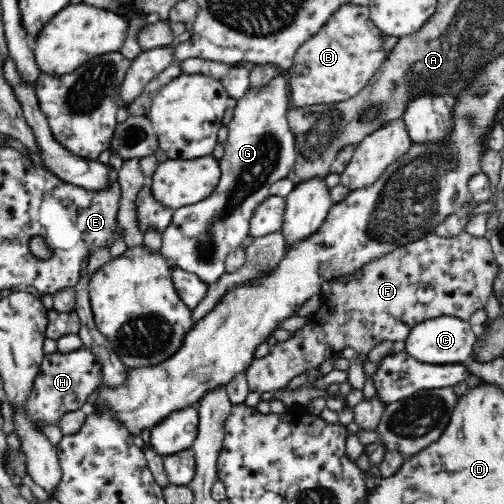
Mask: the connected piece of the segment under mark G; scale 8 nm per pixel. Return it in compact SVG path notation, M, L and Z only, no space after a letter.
M279 74L268 86L249 90L241 99L234 101L235 110L232 120L227 125L228 134L224 155L221 157L222 160L219 160L221 177L216 190L199 203L177 208L169 227L161 234L161 254L171 265L198 276L207 288L220 278L227 278L226 257L231 250L242 244L246 236L250 235L249 222L256 207L271 195L271 184L286 178L286 174L295 168L296 140L286 118L286 112L291 108L288 87L287 78Z

